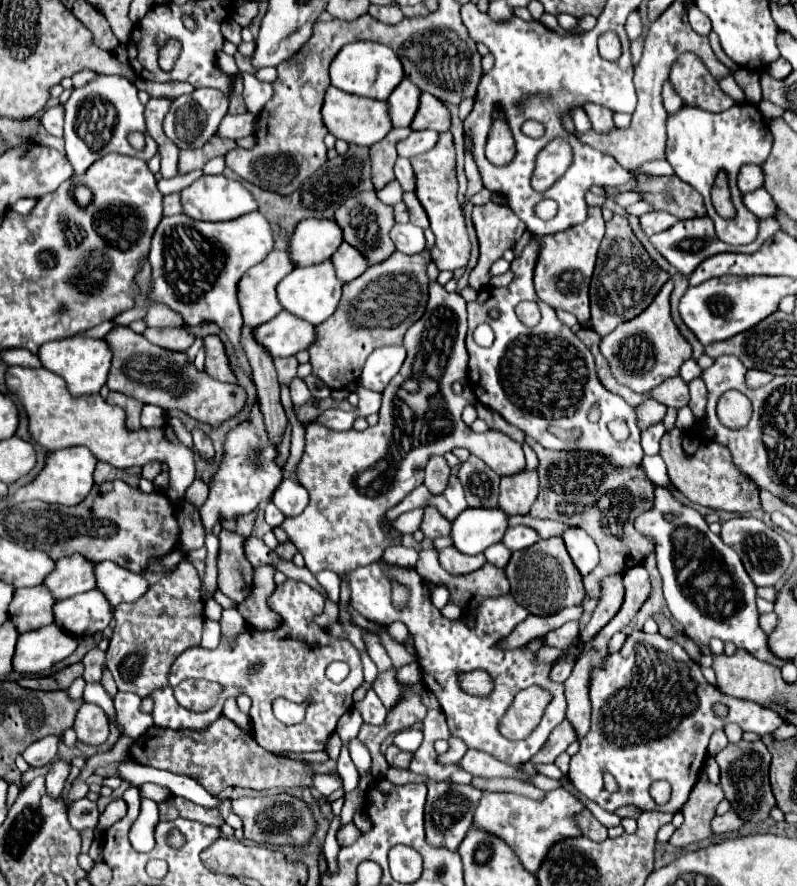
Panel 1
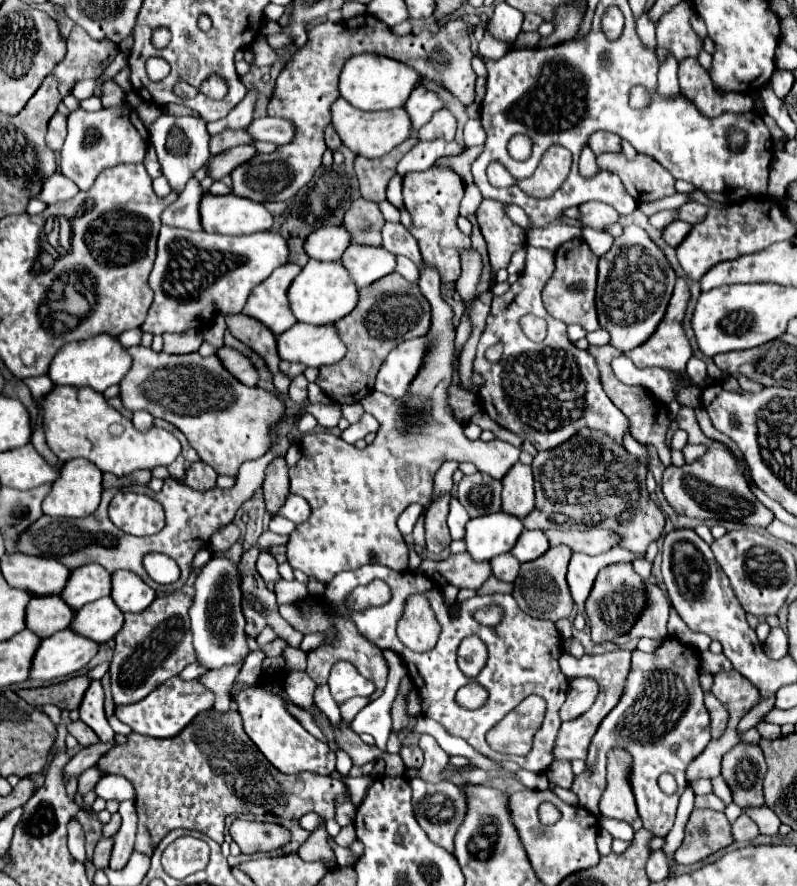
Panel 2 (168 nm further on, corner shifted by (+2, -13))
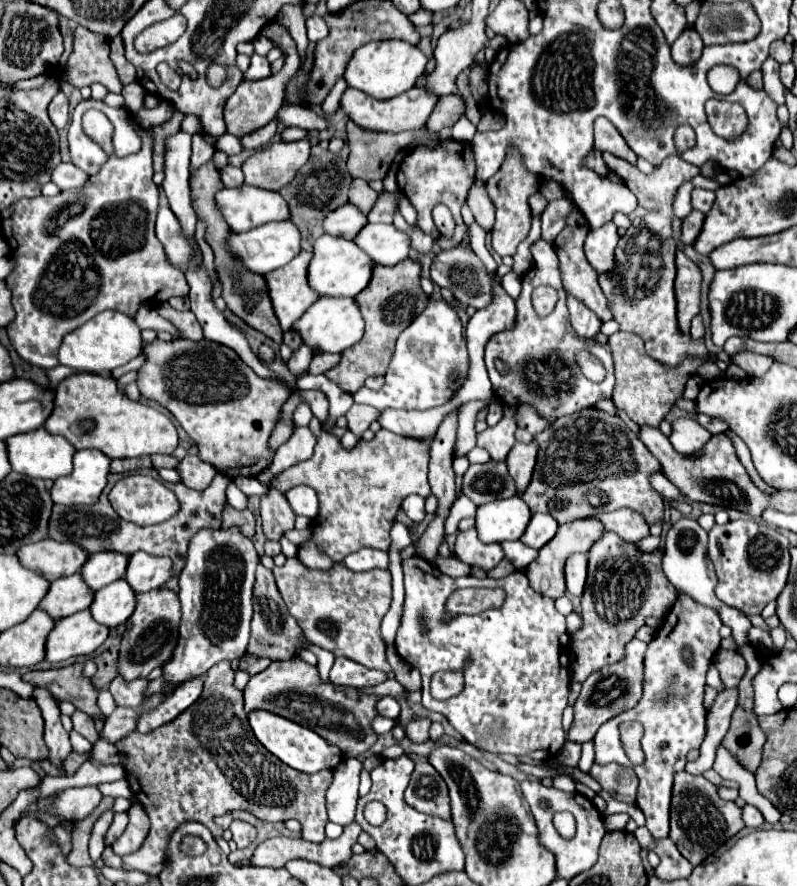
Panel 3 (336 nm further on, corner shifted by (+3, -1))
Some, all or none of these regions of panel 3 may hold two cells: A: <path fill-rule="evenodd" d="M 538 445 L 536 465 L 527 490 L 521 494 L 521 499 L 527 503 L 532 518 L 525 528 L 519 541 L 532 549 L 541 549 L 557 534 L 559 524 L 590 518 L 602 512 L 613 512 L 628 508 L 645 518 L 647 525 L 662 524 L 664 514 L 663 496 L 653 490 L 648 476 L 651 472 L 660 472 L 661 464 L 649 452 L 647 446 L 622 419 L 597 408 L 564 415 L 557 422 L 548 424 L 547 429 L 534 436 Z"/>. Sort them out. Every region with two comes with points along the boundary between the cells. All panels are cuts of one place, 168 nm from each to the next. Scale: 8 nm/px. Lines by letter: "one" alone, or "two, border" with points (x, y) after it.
A: two, border (532, 514), (536, 512), (548, 513), (560, 523)

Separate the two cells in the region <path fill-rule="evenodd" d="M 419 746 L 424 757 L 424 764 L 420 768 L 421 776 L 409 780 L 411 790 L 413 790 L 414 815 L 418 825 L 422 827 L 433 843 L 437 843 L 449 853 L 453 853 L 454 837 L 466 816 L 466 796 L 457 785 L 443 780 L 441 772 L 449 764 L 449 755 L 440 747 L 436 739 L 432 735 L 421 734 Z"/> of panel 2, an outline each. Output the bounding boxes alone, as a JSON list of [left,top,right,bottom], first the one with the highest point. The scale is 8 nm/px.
[[419,734,449,783],[409,778,466,852]]

